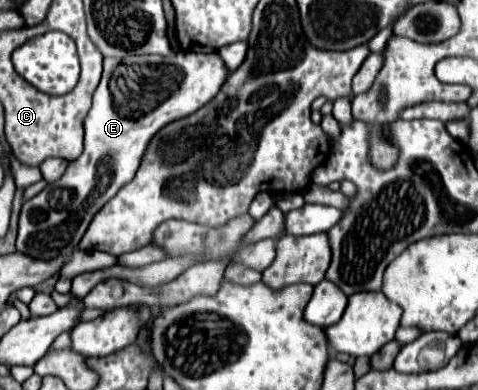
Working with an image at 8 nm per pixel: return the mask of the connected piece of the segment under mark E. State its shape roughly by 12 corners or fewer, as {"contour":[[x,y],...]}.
{"contour":[[217,53],[105,57],[85,151],[23,203],[17,251],[69,257]]}

